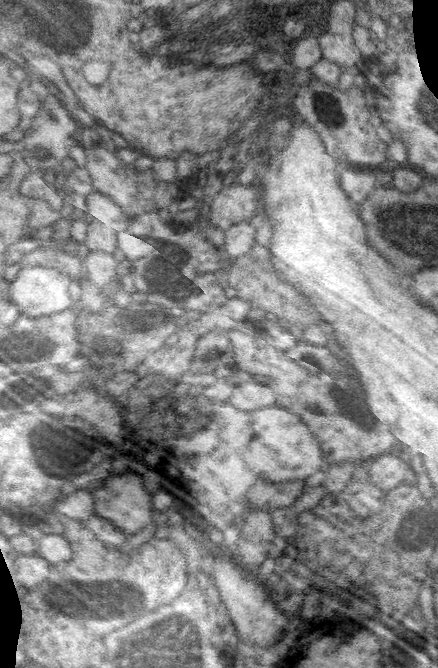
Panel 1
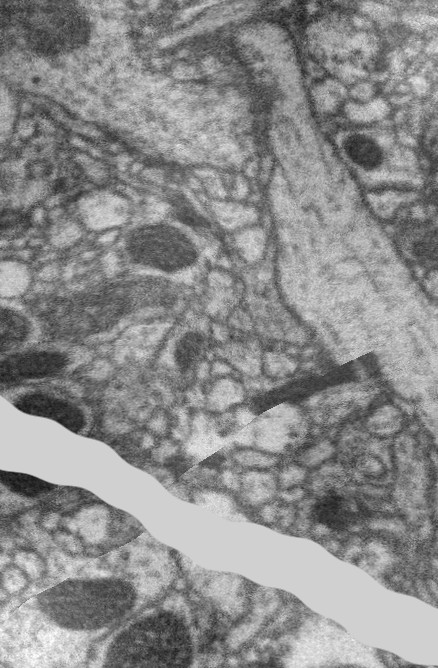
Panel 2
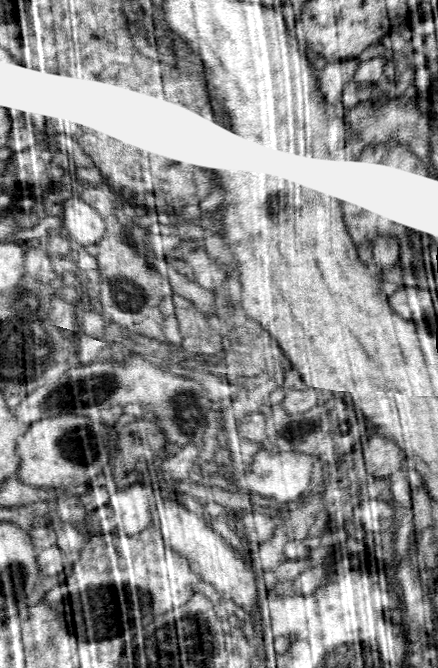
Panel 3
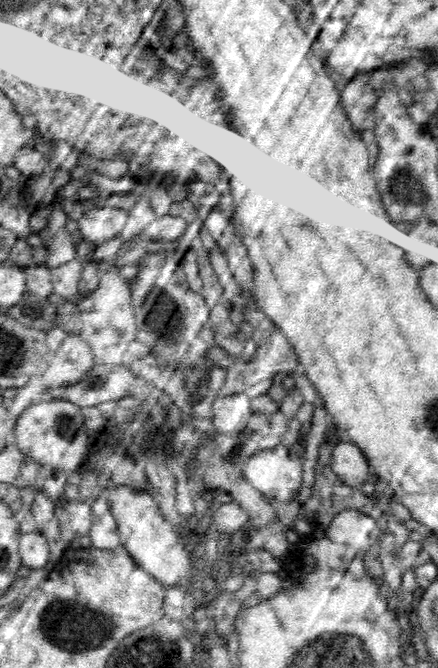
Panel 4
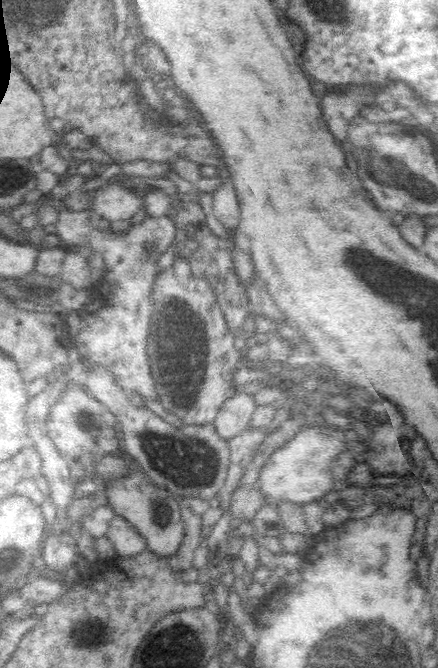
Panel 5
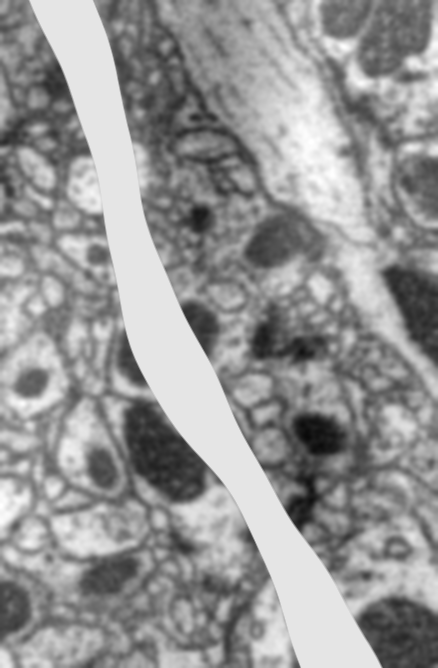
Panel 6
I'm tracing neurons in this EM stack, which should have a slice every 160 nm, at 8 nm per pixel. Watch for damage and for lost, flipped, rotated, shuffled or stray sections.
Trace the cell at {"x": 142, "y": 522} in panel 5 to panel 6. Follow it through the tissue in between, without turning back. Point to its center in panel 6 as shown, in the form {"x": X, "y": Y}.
{"x": 88, "y": 457}

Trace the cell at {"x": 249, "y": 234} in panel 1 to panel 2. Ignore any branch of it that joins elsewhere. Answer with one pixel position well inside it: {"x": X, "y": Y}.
{"x": 251, "y": 243}

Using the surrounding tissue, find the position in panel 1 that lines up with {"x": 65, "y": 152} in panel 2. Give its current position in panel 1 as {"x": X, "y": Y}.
{"x": 69, "y": 142}

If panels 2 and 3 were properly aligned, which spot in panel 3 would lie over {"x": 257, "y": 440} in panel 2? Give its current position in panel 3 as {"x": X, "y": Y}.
{"x": 262, "y": 490}

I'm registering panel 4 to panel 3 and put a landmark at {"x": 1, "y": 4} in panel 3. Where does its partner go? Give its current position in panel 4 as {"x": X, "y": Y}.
{"x": 14, "y": 9}

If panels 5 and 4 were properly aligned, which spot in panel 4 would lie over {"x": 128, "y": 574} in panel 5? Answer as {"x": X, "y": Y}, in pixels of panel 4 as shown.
{"x": 107, "y": 578}

